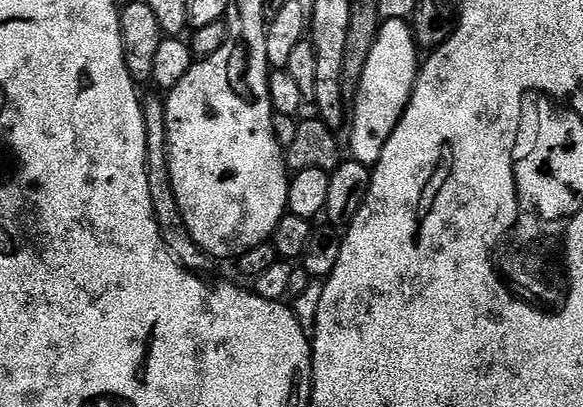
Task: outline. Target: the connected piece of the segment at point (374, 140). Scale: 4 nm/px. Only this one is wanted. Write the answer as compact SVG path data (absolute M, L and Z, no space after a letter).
M383 19L377 41L373 41L373 49L369 53L369 61L365 61L365 73L361 73L359 91L353 100L355 112L349 115L350 158L354 162L374 168L415 92L420 66L421 55L415 46L415 34L411 31L410 22L407 19Z

